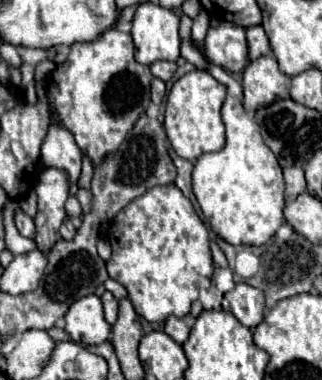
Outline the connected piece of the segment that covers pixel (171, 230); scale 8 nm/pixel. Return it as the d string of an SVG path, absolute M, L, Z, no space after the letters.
M174 184L150 188L138 200L132 200L112 222L108 230L108 242L112 246L112 258L106 262L108 274L112 280L120 282L128 290L128 298L134 304L134 310L148 322L164 322L172 316L186 316L194 300L198 300L200 288L198 282L210 286L212 278L212 254L208 242L208 230L196 214L192 202L178 192Z

